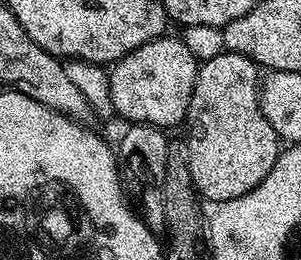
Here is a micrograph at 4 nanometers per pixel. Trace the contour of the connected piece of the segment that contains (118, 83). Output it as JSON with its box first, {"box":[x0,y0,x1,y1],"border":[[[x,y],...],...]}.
{"box":[109,37,199,128],"border":[[[162,37],[139,45],[131,53],[112,64],[109,71],[111,81],[111,101],[113,110],[119,116],[129,119],[130,124],[150,123],[153,127],[180,128],[185,122],[185,114],[195,89],[195,77],[199,60],[187,49],[180,38]]]}

